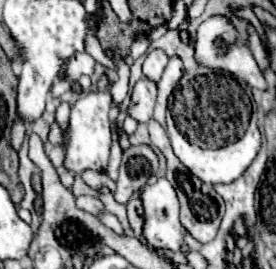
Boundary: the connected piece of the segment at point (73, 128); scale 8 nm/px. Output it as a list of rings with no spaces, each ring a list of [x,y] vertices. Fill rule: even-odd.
[[[92,90],[82,94],[82,98],[72,106],[68,128],[60,128],[58,122],[52,124],[48,144],[64,146],[64,168],[70,170],[72,174],[82,174],[84,170],[98,170],[98,172],[106,170],[112,146],[112,124],[108,116],[110,110],[112,110],[112,94]]]

